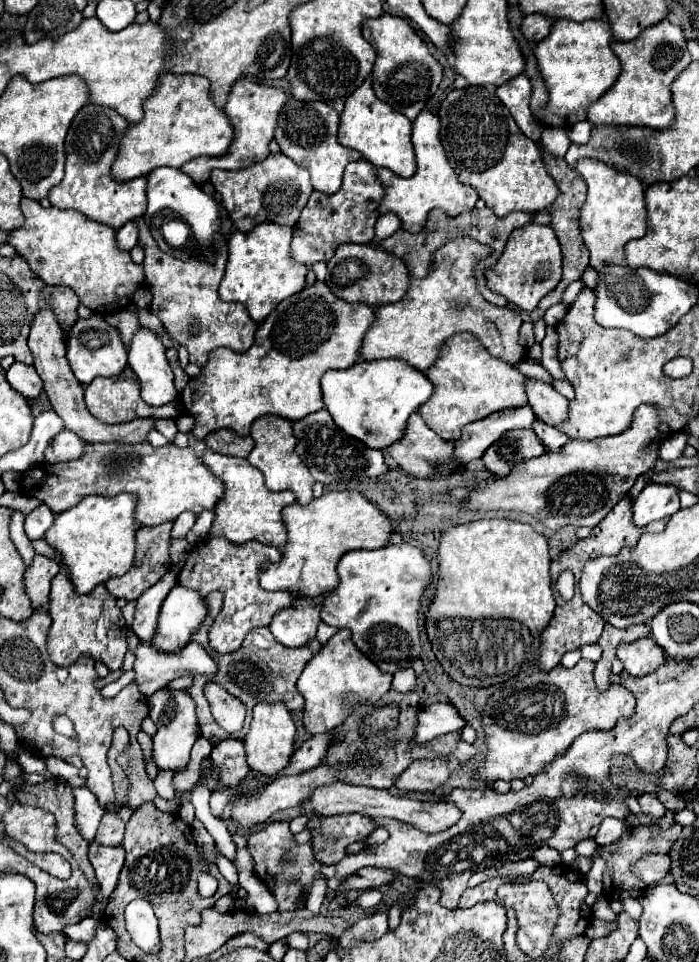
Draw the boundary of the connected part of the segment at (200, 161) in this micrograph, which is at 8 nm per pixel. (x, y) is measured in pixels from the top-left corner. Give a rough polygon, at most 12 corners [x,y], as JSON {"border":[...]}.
{"border":[[238,79],[224,107],[234,143],[182,167],[196,183],[212,169],[244,169],[270,155],[280,87]]}

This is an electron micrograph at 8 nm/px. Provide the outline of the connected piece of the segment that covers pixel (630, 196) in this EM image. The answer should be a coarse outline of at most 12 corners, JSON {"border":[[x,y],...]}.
{"border":[[580,159],[580,231],[590,267],[626,267],[646,233],[646,189],[630,173]]}

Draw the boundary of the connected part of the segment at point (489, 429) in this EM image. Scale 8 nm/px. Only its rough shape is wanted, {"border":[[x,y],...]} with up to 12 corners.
{"border":[[532,407],[488,415],[462,429],[454,455],[480,459],[514,429],[532,429]]}

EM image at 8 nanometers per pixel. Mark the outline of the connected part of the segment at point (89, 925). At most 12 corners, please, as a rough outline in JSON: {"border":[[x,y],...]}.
{"border":[[87,917],[67,925],[64,933],[74,941],[89,943],[100,920]]}

